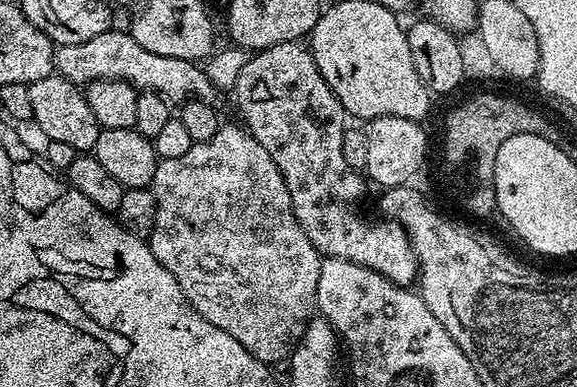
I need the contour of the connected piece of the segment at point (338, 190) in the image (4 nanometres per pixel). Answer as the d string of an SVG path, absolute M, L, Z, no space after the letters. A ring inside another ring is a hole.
M289 40L253 53L244 62L244 70L240 70L236 78L232 96L238 99L238 112L243 120L241 123L254 135L256 142L260 142L260 146L272 154L272 162L276 162L284 178L284 186L288 186L296 218L320 256L344 258L360 266L368 266L368 270L376 270L376 274L384 274L393 284L413 285L420 269L418 256L414 253L405 228L397 220L389 218L365 220L358 209L368 180L359 169L348 166L344 159L344 132L348 127L348 117L332 86L324 82L324 74L320 74L309 47L305 43Z

